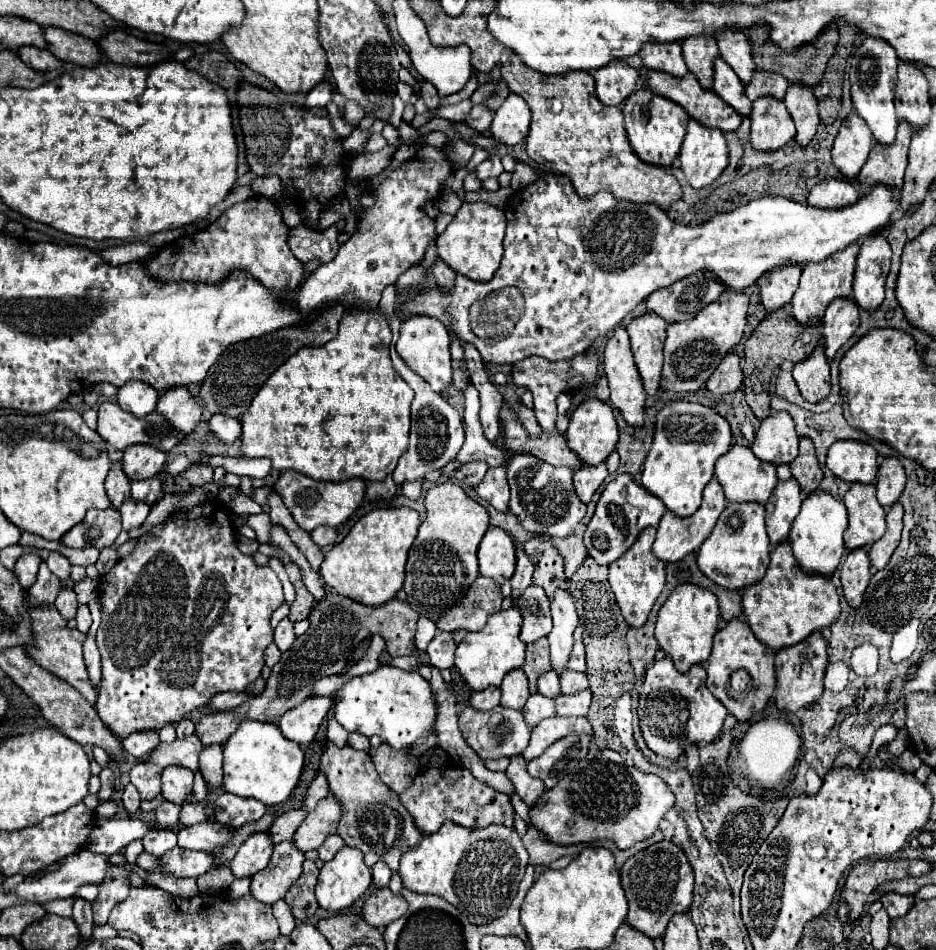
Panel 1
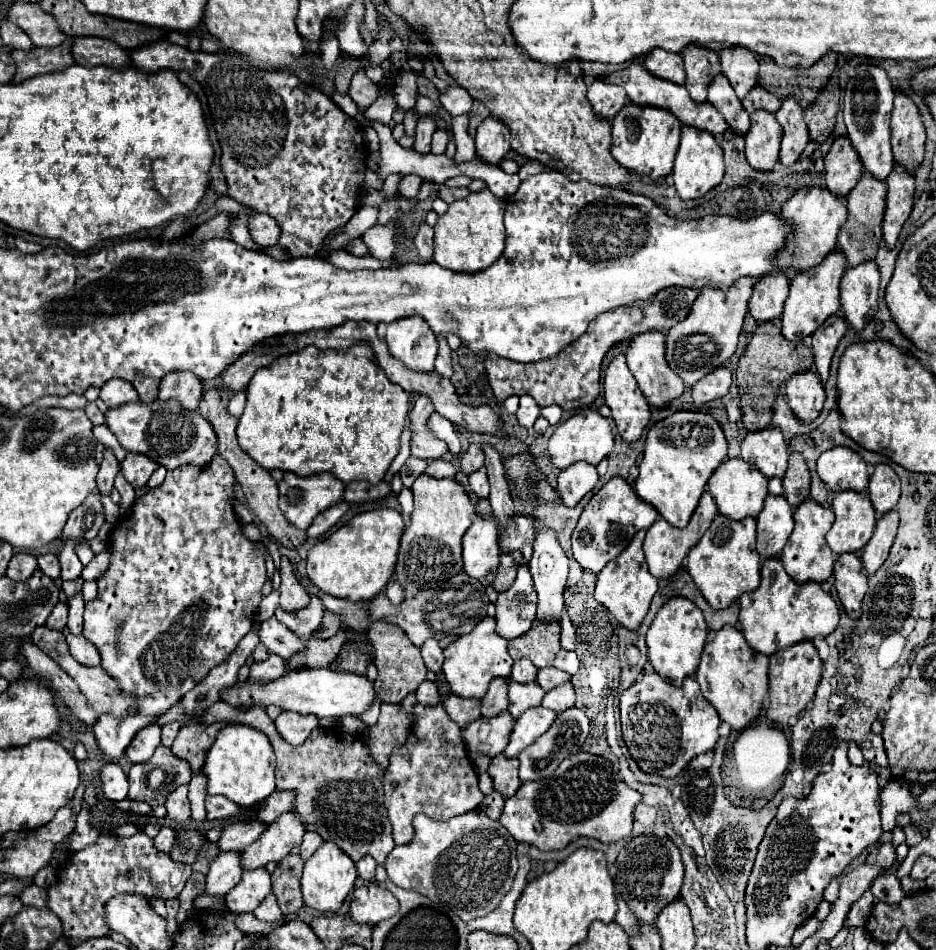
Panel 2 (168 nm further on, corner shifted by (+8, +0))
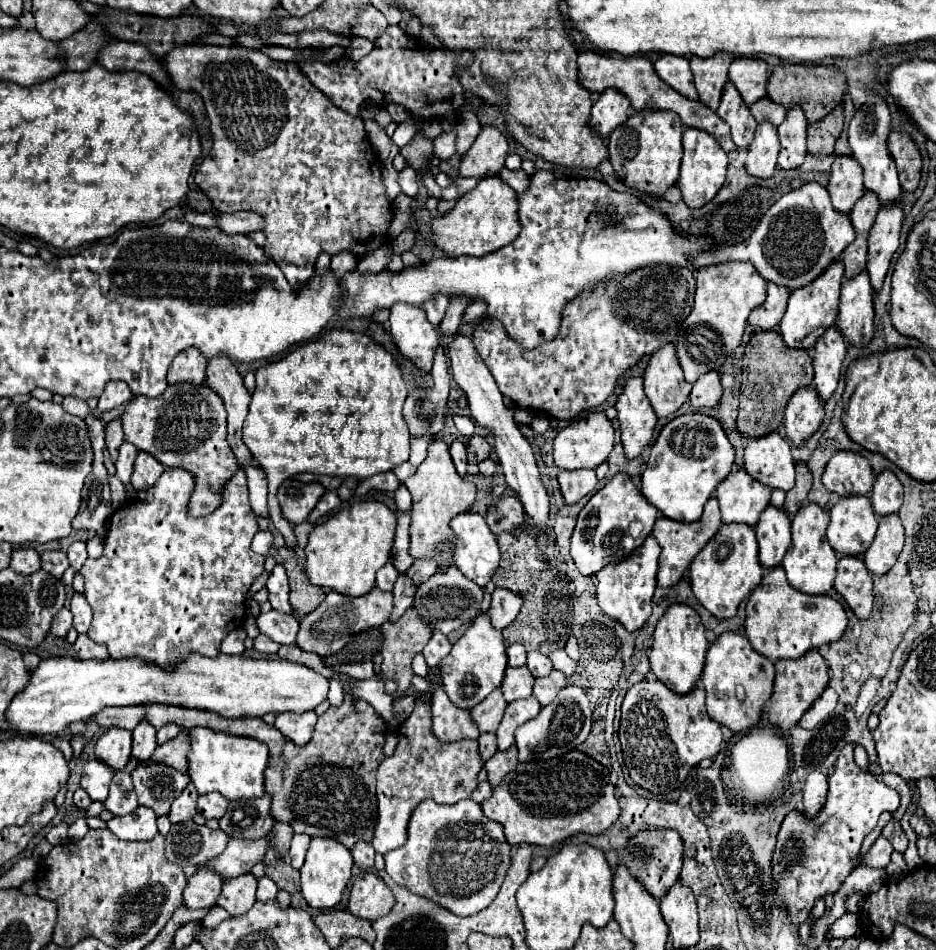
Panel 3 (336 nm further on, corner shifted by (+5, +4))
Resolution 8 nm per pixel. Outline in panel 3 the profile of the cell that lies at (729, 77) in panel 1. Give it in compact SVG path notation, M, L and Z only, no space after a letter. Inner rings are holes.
M731 81L723 89L717 115L725 123L729 123L731 137L733 137L733 143L737 147L749 147L751 145L753 133L755 133L755 127L757 127L757 121L749 113L749 107L745 105L745 101L741 99L737 87Z

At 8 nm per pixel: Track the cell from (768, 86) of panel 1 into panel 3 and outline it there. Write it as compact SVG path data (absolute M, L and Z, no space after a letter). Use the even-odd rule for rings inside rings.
M761 97L757 103L753 103L751 107L751 115L761 123L761 121L771 121L773 125L779 125L785 119L785 107L771 101L769 97Z

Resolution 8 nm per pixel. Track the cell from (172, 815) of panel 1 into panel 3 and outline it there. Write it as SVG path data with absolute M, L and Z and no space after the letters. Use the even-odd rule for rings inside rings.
M117 771L109 797L105 799L105 809L115 815L129 815L138 806L137 795L129 783L129 773Z

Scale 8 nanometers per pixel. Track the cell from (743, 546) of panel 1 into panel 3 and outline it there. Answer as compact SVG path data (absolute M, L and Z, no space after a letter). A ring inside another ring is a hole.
M723 523L717 535L699 551L689 567L691 587L703 607L717 619L729 619L735 615L739 603L761 585L763 567L759 563L759 547L755 529L745 523Z

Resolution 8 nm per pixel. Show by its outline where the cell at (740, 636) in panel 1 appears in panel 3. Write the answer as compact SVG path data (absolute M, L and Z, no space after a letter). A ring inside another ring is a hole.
M723 633L709 647L705 669L701 675L703 689L707 691L707 713L717 723L729 727L735 733L745 733L749 727L757 725L761 719L761 709L765 701L771 697L775 667L765 655L757 653L745 635L739 633ZM743 685L747 697L743 701L737 699L735 687Z

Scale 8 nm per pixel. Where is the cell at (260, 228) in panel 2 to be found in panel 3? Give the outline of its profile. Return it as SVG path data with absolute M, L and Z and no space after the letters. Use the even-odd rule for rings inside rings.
M237 211L237 213L221 213L221 219L217 223L225 233L241 233L249 235L253 231L265 229L265 219L255 211Z

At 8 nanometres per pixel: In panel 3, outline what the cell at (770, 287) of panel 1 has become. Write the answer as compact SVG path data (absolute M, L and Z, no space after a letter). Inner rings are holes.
M767 283L767 299L765 299L765 303L761 303L759 307L755 307L751 311L749 325L755 327L757 331L777 329L777 325L785 313L785 307L787 307L787 297L789 297L789 289Z

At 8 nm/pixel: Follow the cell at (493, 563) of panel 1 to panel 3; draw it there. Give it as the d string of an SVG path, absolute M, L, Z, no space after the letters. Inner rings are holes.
M461 513L451 521L457 535L453 563L481 587L485 587L499 569L499 545L479 513Z

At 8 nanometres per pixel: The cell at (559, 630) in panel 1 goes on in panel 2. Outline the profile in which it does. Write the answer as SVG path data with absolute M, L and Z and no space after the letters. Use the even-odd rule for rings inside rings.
M542 521L534 523L536 537L534 537L534 553L532 559L528 561L528 569L534 581L534 589L538 593L538 617L540 619L558 619L560 613L564 611L564 589L566 589L566 579L568 579L568 557L562 551L556 533L546 527Z

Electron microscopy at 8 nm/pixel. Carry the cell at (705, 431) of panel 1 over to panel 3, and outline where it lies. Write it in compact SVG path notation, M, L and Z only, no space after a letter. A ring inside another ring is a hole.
M701 413L681 415L661 429L655 445L651 447L651 455L641 477L641 493L665 517L693 523L701 517L703 505L713 495L717 483L729 475L733 459L735 451L717 419Z

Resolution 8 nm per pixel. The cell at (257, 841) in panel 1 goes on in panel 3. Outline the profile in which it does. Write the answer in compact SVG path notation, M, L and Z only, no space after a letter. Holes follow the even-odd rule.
M201 865L199 871L187 881L187 887L183 891L183 905L191 909L201 909L201 907L213 907L217 897L221 895L225 879L217 875L209 865Z

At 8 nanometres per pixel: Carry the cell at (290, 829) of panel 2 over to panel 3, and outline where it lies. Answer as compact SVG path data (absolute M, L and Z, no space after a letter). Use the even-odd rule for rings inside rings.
M265 835L263 839L253 839L253 841L233 837L229 841L229 847L221 855L217 855L217 859L211 859L207 865L217 869L219 875L225 875L225 879L239 877L243 873L249 873L255 863L263 861L271 843L273 843L271 835Z

